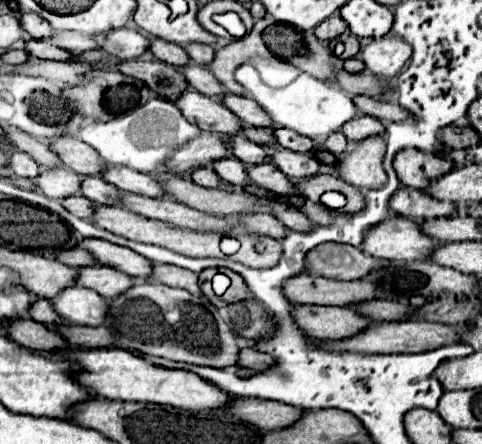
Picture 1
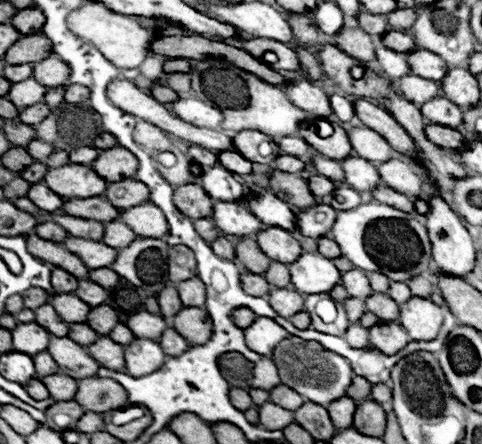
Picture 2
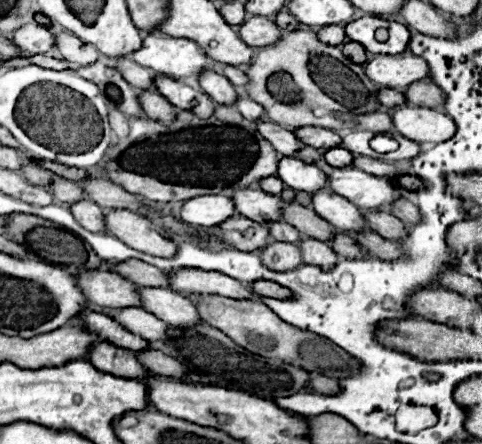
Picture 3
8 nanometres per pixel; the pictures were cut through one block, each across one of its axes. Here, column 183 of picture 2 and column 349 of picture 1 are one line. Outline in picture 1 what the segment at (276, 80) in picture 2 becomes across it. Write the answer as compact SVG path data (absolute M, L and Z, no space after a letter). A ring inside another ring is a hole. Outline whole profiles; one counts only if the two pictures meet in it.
M342 34L342 36L338 36L338 38L334 38L334 40L330 40L330 52L334 52L336 56L340 56L342 60L348 60L348 58L352 58L352 56L356 56L358 54L358 50L360 50L360 42L358 42L358 38L356 36L348 36L348 34Z

